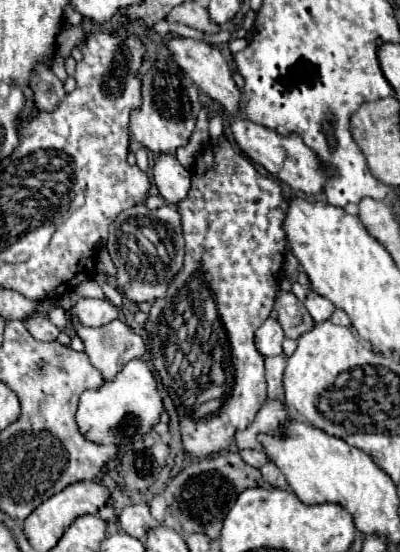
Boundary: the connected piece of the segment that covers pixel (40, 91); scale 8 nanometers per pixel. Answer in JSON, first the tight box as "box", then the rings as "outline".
{"box":[30,63,66,111],"outline":[[[38,63],[32,77],[30,89],[34,91],[34,103],[40,111],[52,111],[66,95],[64,83],[54,75],[48,63]]]}

